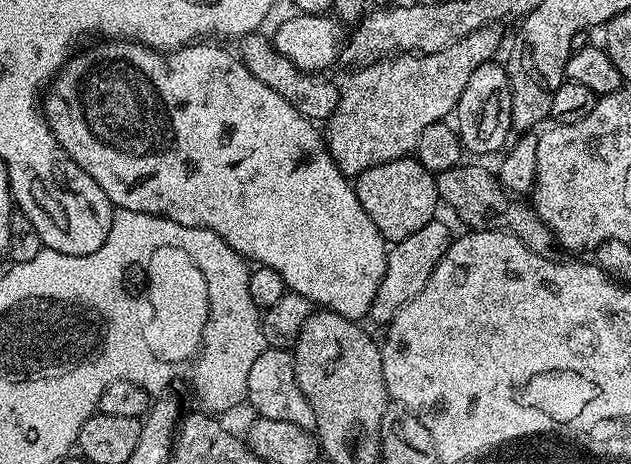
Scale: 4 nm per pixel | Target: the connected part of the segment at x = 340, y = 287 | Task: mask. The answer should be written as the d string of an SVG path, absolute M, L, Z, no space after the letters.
M109 39L107 42L93 44L96 44L93 48L88 48L77 56L75 53L56 73L50 87L43 93L42 115L48 121L48 126L62 150L66 150L68 157L82 170L86 170L86 174L90 174L90 178L94 178L98 186L102 186L108 201L117 209L165 216L167 220L173 220L182 226L204 228L209 233L218 234L218 238L225 240L245 261L277 272L284 280L285 289L297 292L321 309L337 312L348 320L363 321L374 302L374 294L378 294L382 274L388 265L386 241L378 234L374 222L370 222L366 210L362 210L349 177L333 163L321 133L320 136L316 133L317 125L306 119L297 108L293 108L287 98L279 96L270 86L254 78L254 74L250 74L248 67L233 53L231 56L226 49L215 48L212 45L215 43L193 42L174 52L158 52L155 48L147 48L145 44L130 40Z

